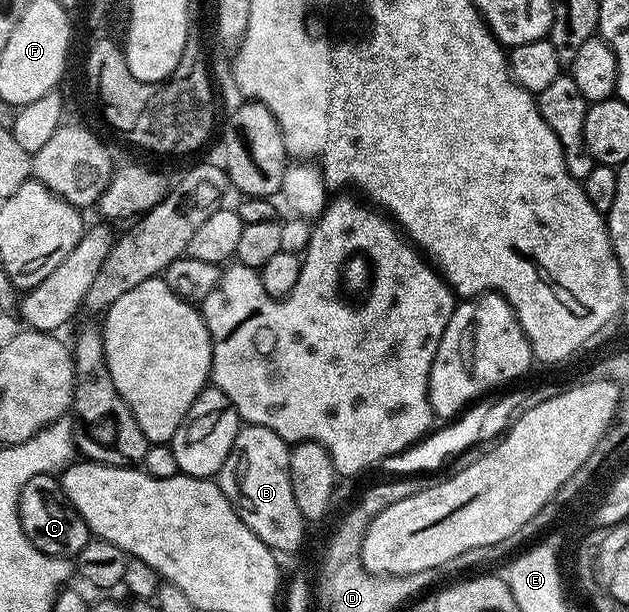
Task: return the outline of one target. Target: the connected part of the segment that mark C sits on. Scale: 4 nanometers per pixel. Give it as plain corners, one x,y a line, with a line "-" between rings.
43,472
30,478
30,482
26,482
18,494
16,509
26,538
30,538
30,542
35,548
42,550
42,554
74,558
90,539
86,522
64,497
64,487
60,485
55,475

